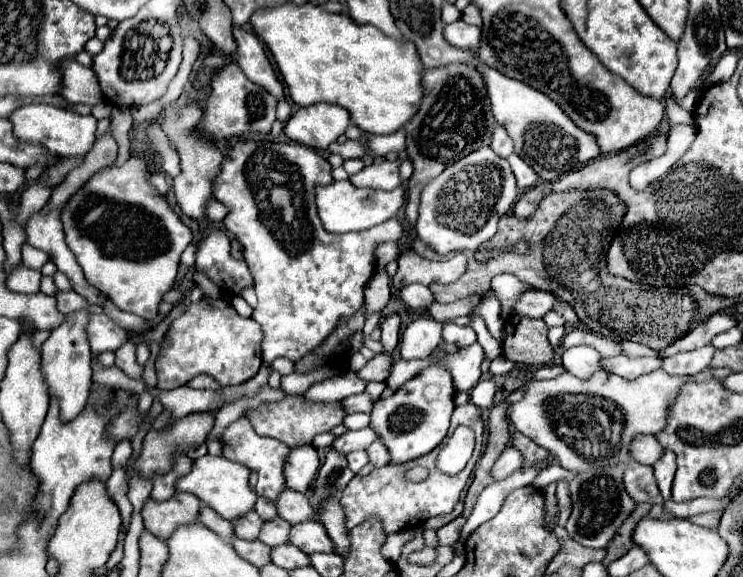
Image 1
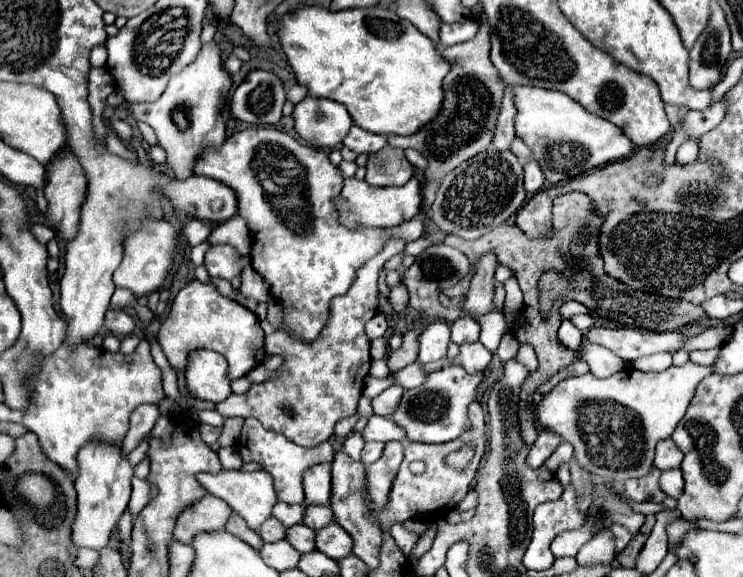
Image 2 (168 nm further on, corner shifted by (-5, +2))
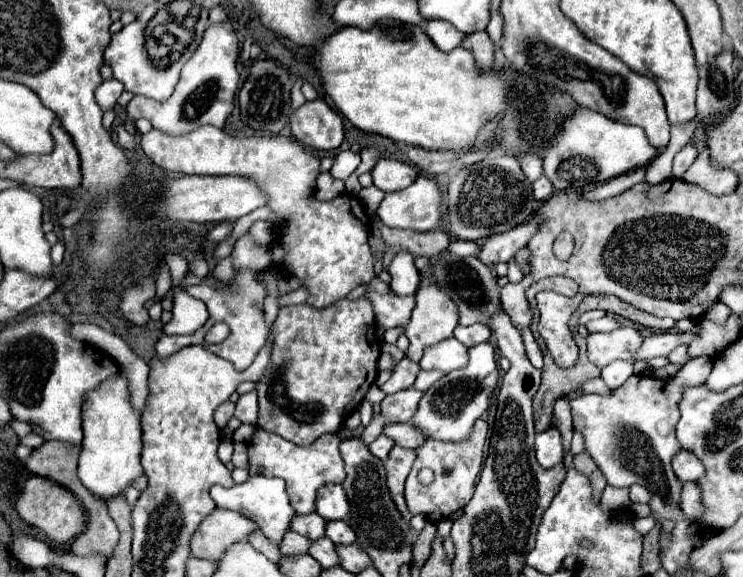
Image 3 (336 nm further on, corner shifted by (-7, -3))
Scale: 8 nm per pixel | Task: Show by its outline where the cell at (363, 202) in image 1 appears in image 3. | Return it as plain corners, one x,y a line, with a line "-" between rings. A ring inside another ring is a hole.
419,175
411,187
387,193
377,213
389,227
433,231
441,219
441,187
435,179

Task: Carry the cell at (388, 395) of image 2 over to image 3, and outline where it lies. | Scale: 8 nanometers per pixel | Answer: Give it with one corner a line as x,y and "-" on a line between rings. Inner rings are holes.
413,387
387,395
381,401
381,413
385,415
385,419
389,423
405,423
415,415
421,397
423,397
423,393

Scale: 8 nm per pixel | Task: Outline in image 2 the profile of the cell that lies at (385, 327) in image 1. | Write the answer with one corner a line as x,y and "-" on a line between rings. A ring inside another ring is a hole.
399,284
397,288
391,288
391,306
397,314
405,314
407,302
409,302
409,296
407,296
405,284

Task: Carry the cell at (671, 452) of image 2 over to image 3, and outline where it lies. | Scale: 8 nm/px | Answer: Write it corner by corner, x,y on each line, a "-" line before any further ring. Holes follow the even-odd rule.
681,451
679,455
675,455
673,471
681,481
693,481
693,483
697,483
705,475
705,467
689,451

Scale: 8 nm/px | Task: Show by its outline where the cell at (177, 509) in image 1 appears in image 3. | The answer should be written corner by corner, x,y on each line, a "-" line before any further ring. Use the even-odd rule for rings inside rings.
215,509
197,529
191,539
193,557
217,561
229,545
245,541
249,533
257,531
257,525
241,513
229,509

